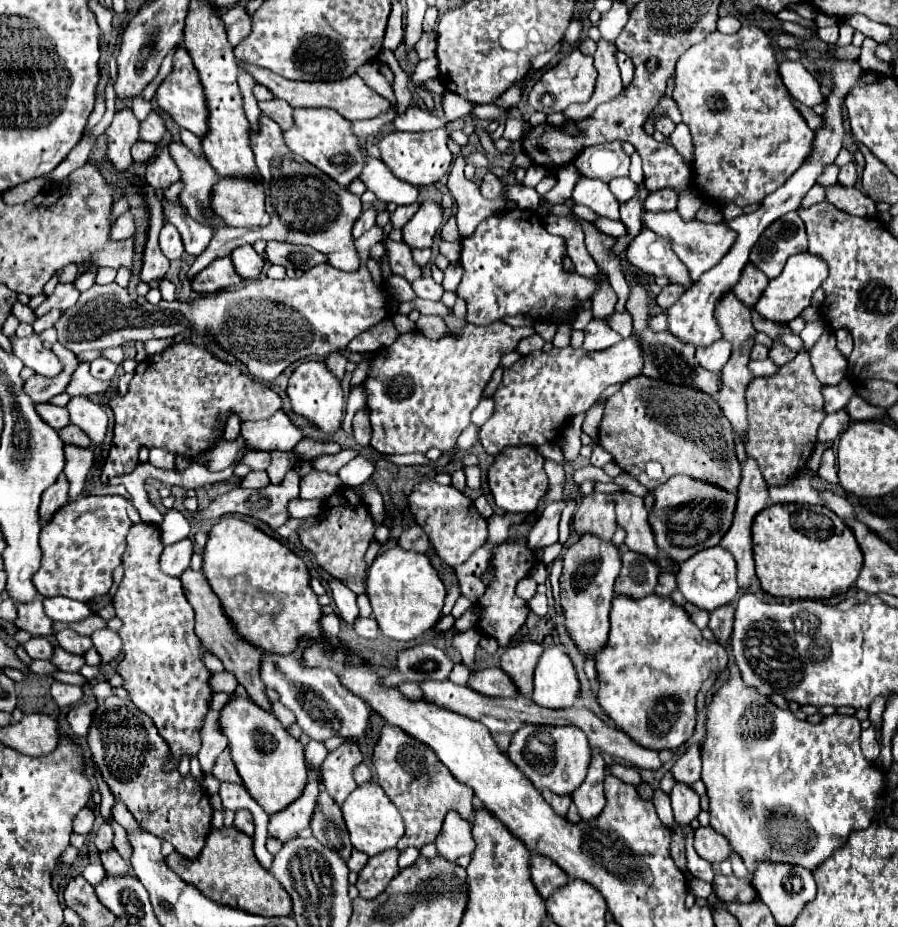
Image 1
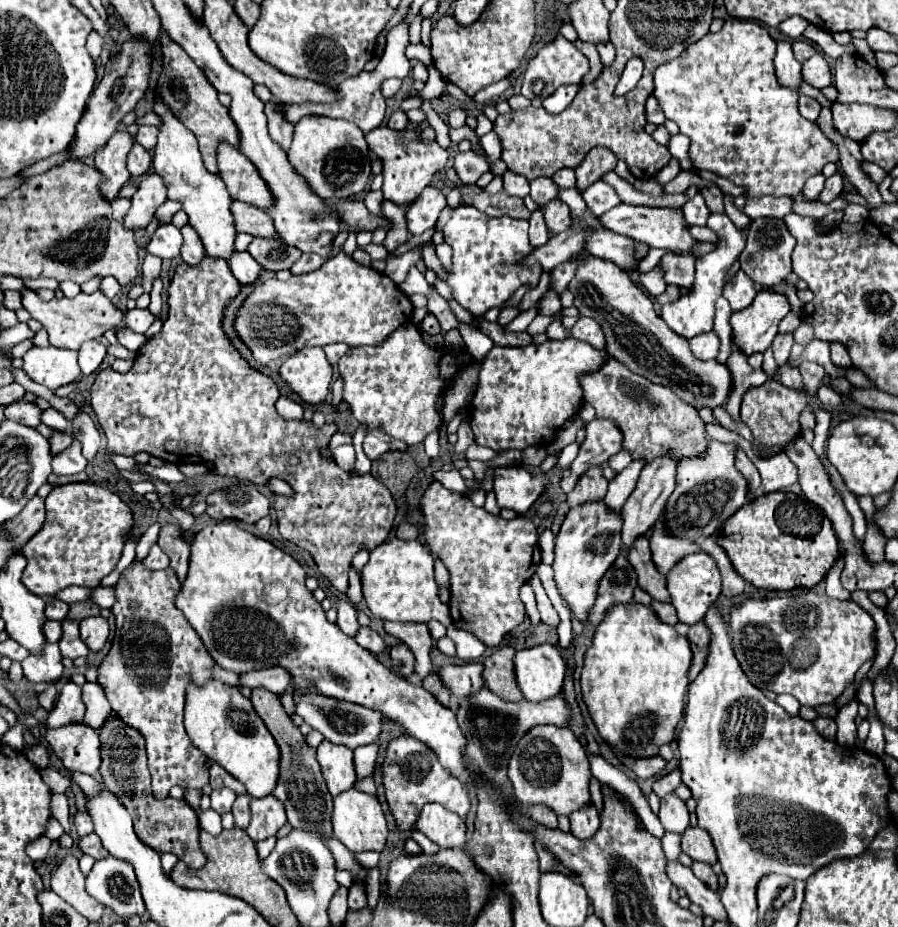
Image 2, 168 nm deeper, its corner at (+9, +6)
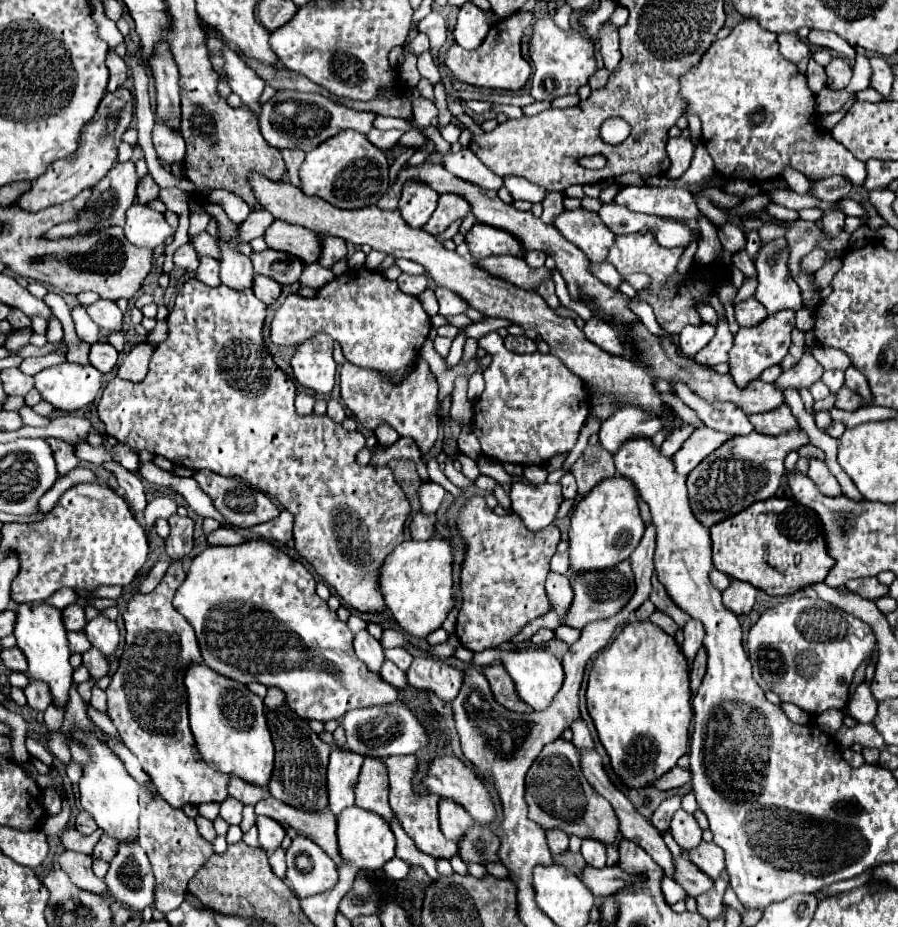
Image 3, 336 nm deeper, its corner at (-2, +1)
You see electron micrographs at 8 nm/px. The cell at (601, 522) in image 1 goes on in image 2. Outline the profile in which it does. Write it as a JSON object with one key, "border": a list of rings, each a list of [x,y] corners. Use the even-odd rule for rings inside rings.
{"border":[[[590,469],[586,477],[580,477],[574,491],[568,493],[568,507],[578,507],[584,503],[596,503],[606,497],[608,481],[602,477],[602,469]]]}

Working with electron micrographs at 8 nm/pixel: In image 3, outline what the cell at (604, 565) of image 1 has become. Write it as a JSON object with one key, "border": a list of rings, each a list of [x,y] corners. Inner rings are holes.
{"border":[[[613,476],[597,484],[587,496],[577,502],[569,528],[569,562],[575,572],[611,568],[631,556],[645,532],[637,496],[637,488],[629,478]]]}

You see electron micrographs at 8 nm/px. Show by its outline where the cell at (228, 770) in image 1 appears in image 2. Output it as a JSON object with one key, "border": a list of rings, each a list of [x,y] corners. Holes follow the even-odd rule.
{"border":[[[212,763],[212,767],[210,767],[210,785],[212,785],[212,789],[228,787],[228,789],[236,791],[238,795],[246,793],[244,785],[238,783],[234,777],[230,777],[230,773],[226,773],[226,769],[222,769],[218,763]]]}

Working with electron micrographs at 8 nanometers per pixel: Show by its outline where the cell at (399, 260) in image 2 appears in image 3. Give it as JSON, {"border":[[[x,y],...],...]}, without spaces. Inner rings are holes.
{"border":[[[401,274],[401,276],[397,278],[397,284],[399,284],[399,288],[401,288],[405,294],[419,296],[419,294],[427,288],[427,276],[411,276],[411,274]]]}

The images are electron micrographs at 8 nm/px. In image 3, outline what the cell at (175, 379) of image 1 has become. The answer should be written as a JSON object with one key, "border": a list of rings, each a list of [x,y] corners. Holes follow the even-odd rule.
{"border":[[[197,278],[185,282],[181,292],[175,298],[173,308],[169,310],[169,316],[167,316],[167,326],[169,326],[167,340],[163,340],[161,344],[155,346],[151,362],[149,362],[149,372],[147,372],[145,380],[135,384],[135,382],[127,382],[127,380],[121,380],[121,378],[113,378],[107,384],[107,388],[105,388],[103,396],[101,396],[101,402],[97,406],[99,418],[103,420],[107,434],[117,438],[121,444],[129,446],[133,452],[147,450],[151,454],[161,454],[167,460],[171,460],[175,464],[181,464],[181,466],[187,466],[191,470],[211,470],[211,472],[217,472],[221,476],[249,480],[249,484],[253,484],[257,490],[261,490],[267,496],[273,496],[277,502],[281,502],[295,516],[293,538],[295,538],[297,554],[301,558],[305,558],[315,568],[315,572],[331,588],[335,588],[335,592],[347,602],[347,606],[355,608],[357,612],[385,614],[387,606],[385,606],[381,590],[379,590],[379,576],[381,576],[381,566],[383,566],[385,558],[393,552],[393,548],[397,544],[403,542],[403,528],[405,528],[405,520],[409,516],[407,496],[405,496],[403,488],[395,482],[395,476],[393,476],[389,466],[373,466],[373,464],[365,464],[363,466],[363,464],[359,464],[355,460],[359,450],[365,448],[365,438],[363,438],[361,432],[349,432],[341,424],[329,420],[327,416],[317,416],[317,414],[299,416],[295,412],[297,388],[295,388],[293,380],[275,364],[271,352],[265,346],[265,340],[263,340],[265,318],[267,318],[267,306],[259,298],[255,298],[253,290],[245,290],[245,294],[237,294],[235,290],[229,290],[227,286],[209,288],[203,282],[199,282]]]}

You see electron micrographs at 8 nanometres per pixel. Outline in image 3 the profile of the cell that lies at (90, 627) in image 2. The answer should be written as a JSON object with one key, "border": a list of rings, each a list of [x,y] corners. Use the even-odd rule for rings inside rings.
{"border":[[[97,614],[93,620],[87,622],[85,626],[85,634],[89,638],[89,642],[101,650],[105,656],[113,654],[119,642],[119,628],[113,620],[109,620],[103,614]]]}

